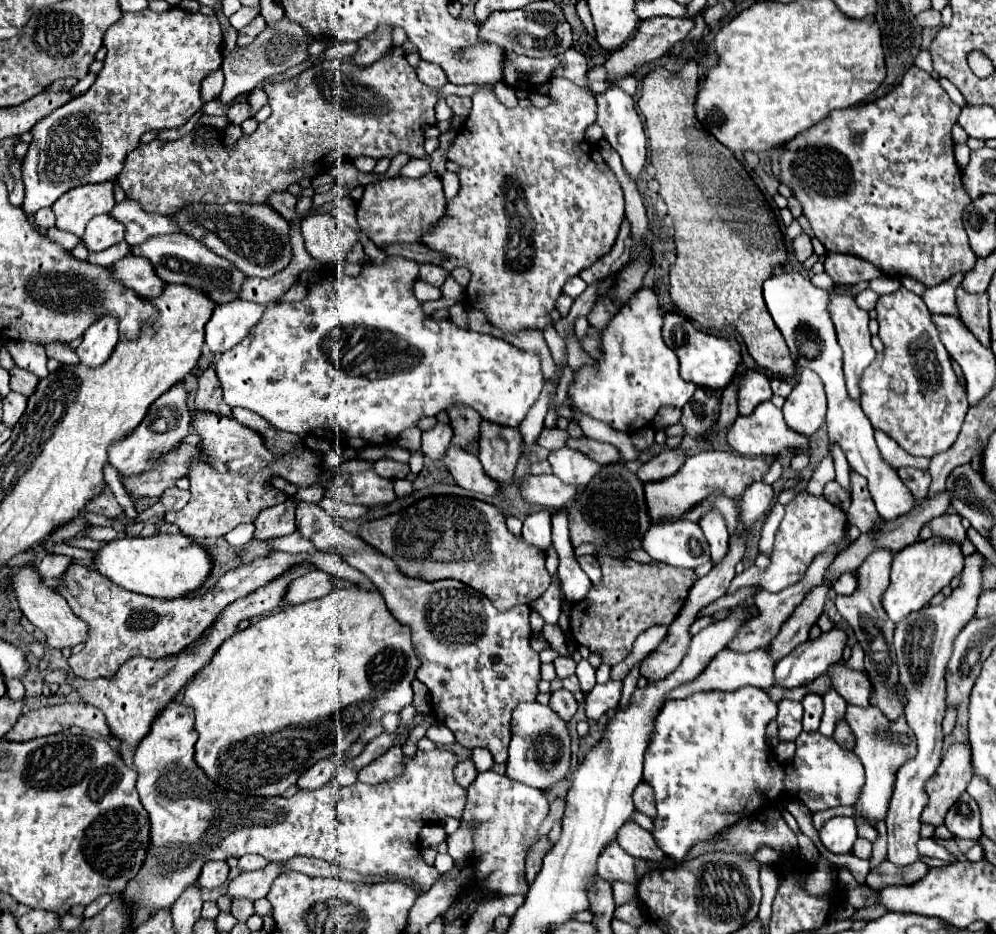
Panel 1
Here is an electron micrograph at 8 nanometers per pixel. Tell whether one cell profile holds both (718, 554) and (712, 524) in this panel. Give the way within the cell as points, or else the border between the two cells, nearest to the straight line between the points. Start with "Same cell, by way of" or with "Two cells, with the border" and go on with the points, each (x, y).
Same cell, by way of (714, 539)

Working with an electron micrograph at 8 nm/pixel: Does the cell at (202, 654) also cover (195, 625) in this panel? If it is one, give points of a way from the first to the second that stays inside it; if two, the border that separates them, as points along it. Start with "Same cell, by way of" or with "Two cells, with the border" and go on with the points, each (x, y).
Two cells, with the border (203, 636), (212, 627), (226, 606), (240, 598), (256, 593), (265, 586)

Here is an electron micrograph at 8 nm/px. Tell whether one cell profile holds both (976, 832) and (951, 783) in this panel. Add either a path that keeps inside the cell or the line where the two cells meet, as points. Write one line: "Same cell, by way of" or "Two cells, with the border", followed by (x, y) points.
Two cells, with the border (945, 824), (945, 815), (948, 813), (948, 810), (965, 793)

